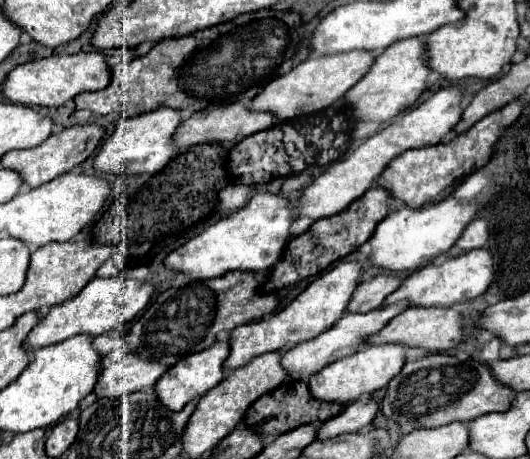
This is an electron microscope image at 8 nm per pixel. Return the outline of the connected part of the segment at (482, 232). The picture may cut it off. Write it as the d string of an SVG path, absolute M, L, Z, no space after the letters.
M481 218L473 220L465 228L465 232L457 240L457 244L449 250L449 256L457 256L457 254L469 252L473 248L483 248L487 244L487 240L489 240L489 234L491 234L491 230L489 230L489 224L485 220L481 220Z

